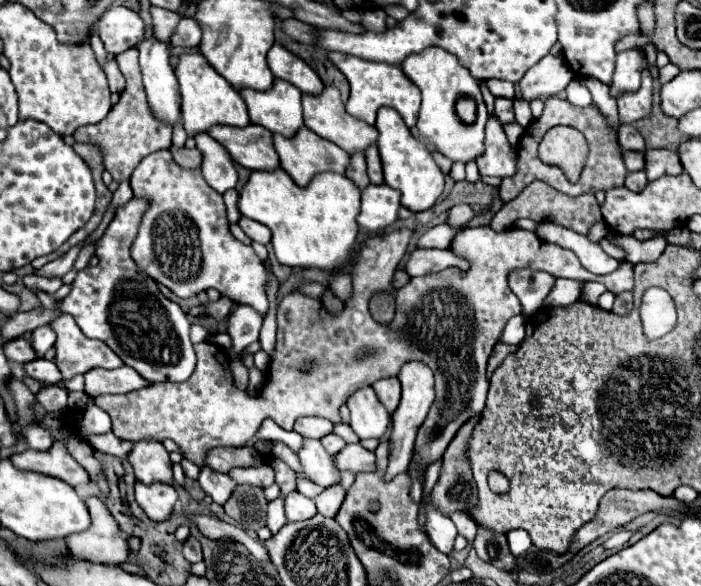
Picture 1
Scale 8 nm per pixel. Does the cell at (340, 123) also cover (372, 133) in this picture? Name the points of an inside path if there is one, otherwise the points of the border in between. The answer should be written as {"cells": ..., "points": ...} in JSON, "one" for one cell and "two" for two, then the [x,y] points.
{"cells":"one","points":[[353,140]]}

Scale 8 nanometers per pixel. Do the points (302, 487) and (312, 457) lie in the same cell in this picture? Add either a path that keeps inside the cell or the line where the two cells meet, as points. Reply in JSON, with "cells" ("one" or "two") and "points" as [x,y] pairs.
{"cells":"two","points":[[306,479],[310,479],[312,482],[318,484],[318,486],[324,488]]}

